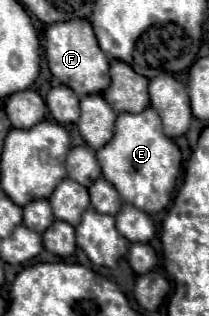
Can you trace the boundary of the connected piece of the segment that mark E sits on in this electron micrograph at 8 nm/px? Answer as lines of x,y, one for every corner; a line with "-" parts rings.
152,107
136,115
120,113
112,141
106,143
96,157
100,161
104,179
116,187
126,203
140,207
144,213
158,213
170,203
182,155
178,145
162,133
162,121

